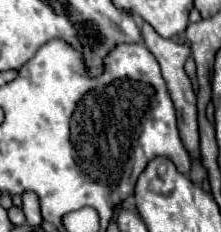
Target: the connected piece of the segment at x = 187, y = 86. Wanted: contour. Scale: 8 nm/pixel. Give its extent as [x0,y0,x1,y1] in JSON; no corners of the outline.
[140,22,200,158]

